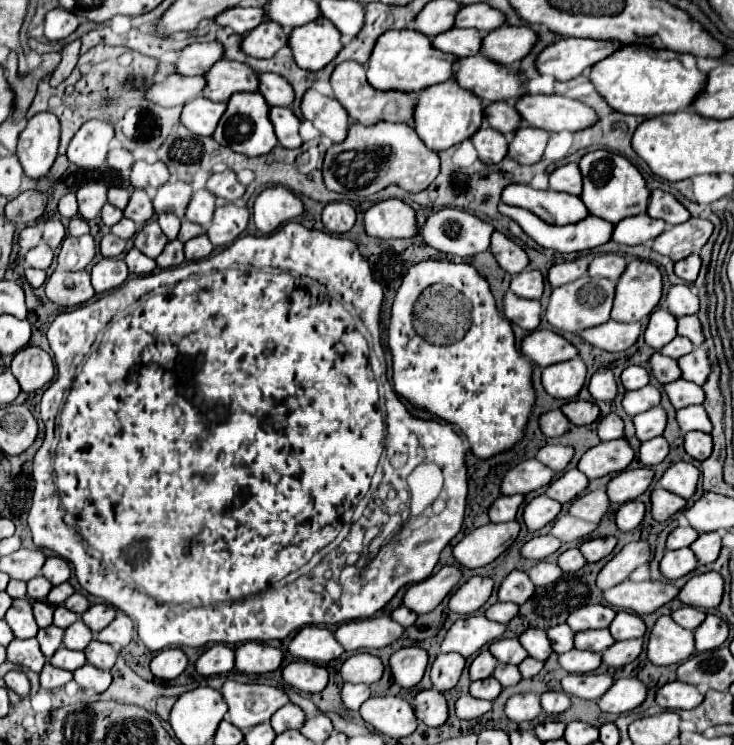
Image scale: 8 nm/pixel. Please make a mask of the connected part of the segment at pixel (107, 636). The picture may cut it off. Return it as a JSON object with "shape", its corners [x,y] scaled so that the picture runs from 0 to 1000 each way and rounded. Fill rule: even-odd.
{"shape":[[[159,820],[159,828],[149,842],[132,850],[132,858],[138,863],[149,863],[165,871],[178,863],[178,855],[181,855],[181,831],[165,820]]]}

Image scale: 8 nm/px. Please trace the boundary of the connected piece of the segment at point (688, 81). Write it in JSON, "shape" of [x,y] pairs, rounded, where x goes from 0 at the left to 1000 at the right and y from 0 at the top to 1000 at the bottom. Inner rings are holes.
{"shape":[[[849,60],[832,77],[802,93],[802,106],[824,136],[857,154],[895,157],[936,146],[963,114],[963,98],[950,93],[947,77],[911,66],[887,66],[879,60]]]}

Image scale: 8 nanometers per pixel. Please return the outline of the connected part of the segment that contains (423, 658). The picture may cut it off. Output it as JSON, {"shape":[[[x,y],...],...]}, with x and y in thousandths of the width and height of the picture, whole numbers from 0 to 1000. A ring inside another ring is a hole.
{"shape":[[[552,868],[535,877],[533,901],[535,901],[538,914],[546,922],[565,922],[576,911],[582,890],[584,890],[584,879],[579,871]]]}

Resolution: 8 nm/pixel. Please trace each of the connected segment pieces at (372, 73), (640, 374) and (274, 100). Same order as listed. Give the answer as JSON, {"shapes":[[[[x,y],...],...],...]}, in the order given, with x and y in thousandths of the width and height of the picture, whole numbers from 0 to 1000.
{"shapes":[[[[565,39],[527,42],[511,58],[500,87],[500,109],[519,122],[544,119],[544,122],[576,122],[593,111],[609,109],[617,103],[617,87],[625,77],[609,74],[587,63],[587,52]]],[[[860,490],[846,501],[846,511],[849,511],[851,522],[873,522],[887,511],[887,506],[884,506],[884,498],[879,493]]],[[[353,98],[353,106],[356,106],[353,122],[364,133],[364,138],[380,144],[396,144],[396,138],[402,136],[402,122],[391,111],[391,106],[375,98]]]]}

